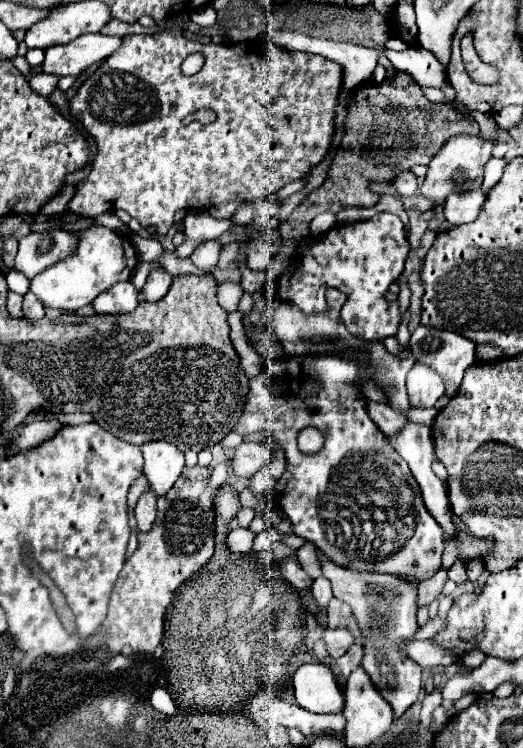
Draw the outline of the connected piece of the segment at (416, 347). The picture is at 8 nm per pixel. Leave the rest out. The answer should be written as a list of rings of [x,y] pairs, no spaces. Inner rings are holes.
[[[418,326],[410,338],[412,352],[416,360],[434,368],[444,380],[460,386],[466,368],[470,368],[474,358],[474,342],[462,334],[450,330],[436,330],[428,326]]]

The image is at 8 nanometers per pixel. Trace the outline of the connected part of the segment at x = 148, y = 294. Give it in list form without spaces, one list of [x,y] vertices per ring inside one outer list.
[[[164,268],[150,270],[150,274],[146,278],[146,284],[144,284],[144,290],[142,290],[144,300],[156,302],[156,300],[164,298],[168,288],[170,288],[170,282],[172,282],[172,276]]]

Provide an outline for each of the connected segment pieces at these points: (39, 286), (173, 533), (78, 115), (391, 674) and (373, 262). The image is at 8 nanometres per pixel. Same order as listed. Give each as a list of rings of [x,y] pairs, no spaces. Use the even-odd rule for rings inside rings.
[[[90,226],[78,230],[76,250],[62,262],[46,268],[32,280],[32,292],[50,308],[62,308],[76,312],[78,308],[90,304],[100,292],[108,290],[112,284],[130,280],[130,272],[136,266],[136,250],[128,238],[122,238],[110,228]]]
[[[200,466],[184,468],[174,488],[166,496],[158,498],[158,518],[152,530],[146,534],[144,532],[138,534],[138,550],[126,560],[118,576],[118,582],[110,598],[108,616],[102,622],[102,628],[96,632],[96,636],[92,636],[90,640],[82,640],[82,648],[106,646],[114,654],[120,654],[124,646],[132,646],[136,652],[142,654],[154,652],[154,648],[164,636],[164,616],[174,600],[174,594],[180,590],[182,584],[186,584],[186,580],[198,574],[214,554],[214,504],[212,504],[214,490],[208,488],[208,478],[210,478],[208,468],[200,468]]]
[[[158,32],[158,34],[134,34],[122,38],[122,46],[118,52],[102,60],[98,70],[90,74],[70,100],[70,114],[84,124],[90,136],[94,136],[98,154],[90,164],[90,174],[84,178],[84,182],[76,184],[76,194],[70,200],[68,208],[74,214],[80,214],[84,218],[94,218],[102,212],[114,212],[114,210],[126,210],[132,218],[136,218],[144,228],[154,228],[158,234],[166,234],[174,224],[174,214],[180,208],[212,208],[216,204],[232,202],[232,200],[244,200],[244,202],[258,202],[266,196],[278,192],[284,184],[298,180],[308,174],[310,168],[320,164],[320,160],[330,150],[330,142],[334,136],[334,108],[338,106],[338,94],[342,88],[342,70],[336,62],[308,52],[288,52],[282,48],[268,48],[262,52],[262,48],[256,48],[256,42],[238,42],[238,44],[200,44],[184,38],[182,32]],[[200,52],[206,58],[204,68],[194,76],[184,76],[180,70],[180,64],[186,56]],[[200,108],[210,108],[216,114],[216,120],[212,124],[200,124],[190,120],[192,112]]]
[[[318,550],[318,560],[322,566],[322,576],[330,580],[332,592],[338,600],[350,604],[354,616],[358,618],[360,632],[366,636],[364,642],[364,660],[362,668],[368,672],[376,690],[384,696],[384,700],[392,706],[394,716],[402,716],[420,694],[420,676],[422,668],[400,652],[400,646],[406,644],[418,632],[416,622],[416,588],[406,584],[406,580],[390,574],[372,574],[372,572],[356,572],[330,562],[322,550]]]
[[[380,212],[368,220],[336,224],[314,242],[302,242],[290,258],[286,274],[278,278],[278,296],[298,306],[304,314],[326,310],[326,290],[340,288],[348,300],[342,306],[342,322],[348,332],[366,342],[394,336],[402,318],[400,304],[384,298],[386,290],[404,272],[410,244],[398,216]]]

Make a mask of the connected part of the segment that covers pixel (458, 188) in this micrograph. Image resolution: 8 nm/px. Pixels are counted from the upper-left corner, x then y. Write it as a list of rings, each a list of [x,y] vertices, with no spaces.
[[[454,136],[450,138],[444,148],[432,158],[430,166],[428,166],[428,174],[424,184],[420,186],[420,194],[428,200],[432,200],[434,206],[444,204],[446,198],[452,192],[468,192],[468,190],[478,190],[482,186],[482,178],[484,178],[484,164],[490,160],[492,156],[492,148],[494,144],[488,140],[482,140],[478,136]]]

